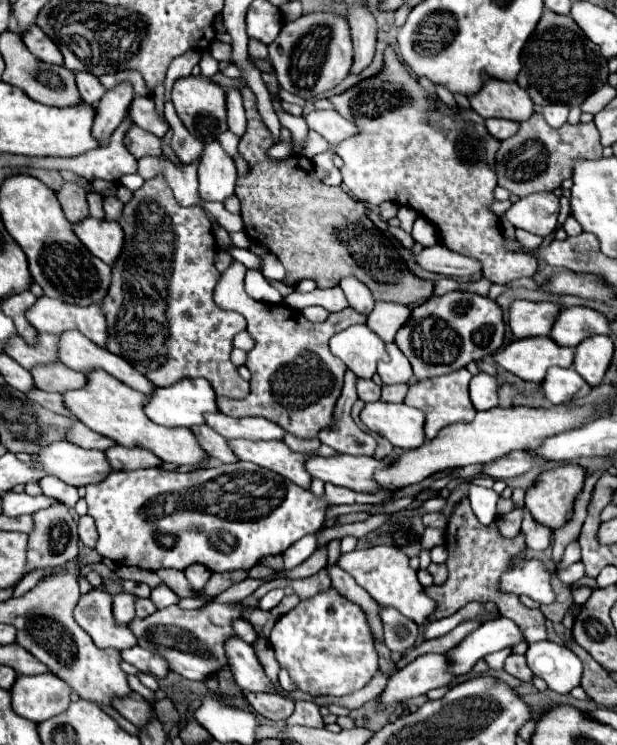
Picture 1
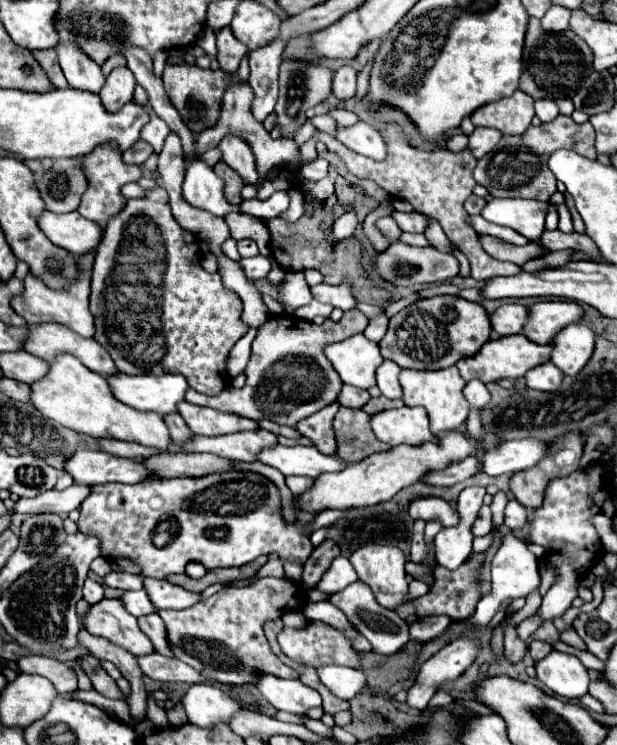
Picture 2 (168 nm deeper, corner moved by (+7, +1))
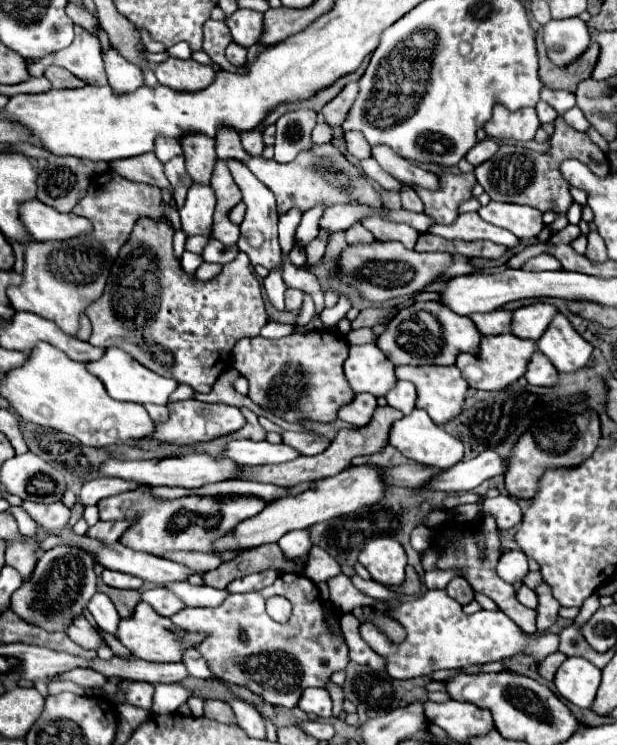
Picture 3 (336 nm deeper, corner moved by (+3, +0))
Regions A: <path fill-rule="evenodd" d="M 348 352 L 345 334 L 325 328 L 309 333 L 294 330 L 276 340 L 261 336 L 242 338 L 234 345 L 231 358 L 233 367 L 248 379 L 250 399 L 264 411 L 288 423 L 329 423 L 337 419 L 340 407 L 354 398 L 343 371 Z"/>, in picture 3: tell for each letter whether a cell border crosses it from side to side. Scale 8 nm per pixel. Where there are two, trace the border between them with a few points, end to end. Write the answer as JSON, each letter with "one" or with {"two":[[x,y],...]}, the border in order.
{"A":"one"}

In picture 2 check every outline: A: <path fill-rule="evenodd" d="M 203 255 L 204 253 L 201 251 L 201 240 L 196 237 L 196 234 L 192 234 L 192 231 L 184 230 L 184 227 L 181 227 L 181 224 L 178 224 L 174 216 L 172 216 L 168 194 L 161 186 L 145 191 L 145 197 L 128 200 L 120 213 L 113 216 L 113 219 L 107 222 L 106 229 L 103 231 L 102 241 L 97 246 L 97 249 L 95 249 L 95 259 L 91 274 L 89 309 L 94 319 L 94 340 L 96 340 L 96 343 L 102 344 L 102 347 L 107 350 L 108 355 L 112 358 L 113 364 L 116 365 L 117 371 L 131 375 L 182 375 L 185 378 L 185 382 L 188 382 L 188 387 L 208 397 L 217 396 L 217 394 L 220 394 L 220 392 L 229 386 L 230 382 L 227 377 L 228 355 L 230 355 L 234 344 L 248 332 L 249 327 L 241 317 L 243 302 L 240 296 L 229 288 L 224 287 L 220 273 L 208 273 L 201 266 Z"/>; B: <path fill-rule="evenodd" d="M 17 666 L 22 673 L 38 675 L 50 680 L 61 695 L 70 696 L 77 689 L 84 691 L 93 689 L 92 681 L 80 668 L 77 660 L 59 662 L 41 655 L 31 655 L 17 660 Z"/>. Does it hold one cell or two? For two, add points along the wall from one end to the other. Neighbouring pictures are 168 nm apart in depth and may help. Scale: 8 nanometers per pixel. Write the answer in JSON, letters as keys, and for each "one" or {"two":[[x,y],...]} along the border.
{"A":"one","B":{"two":[[64,663],[67,663],[76,673],[78,688]]}}

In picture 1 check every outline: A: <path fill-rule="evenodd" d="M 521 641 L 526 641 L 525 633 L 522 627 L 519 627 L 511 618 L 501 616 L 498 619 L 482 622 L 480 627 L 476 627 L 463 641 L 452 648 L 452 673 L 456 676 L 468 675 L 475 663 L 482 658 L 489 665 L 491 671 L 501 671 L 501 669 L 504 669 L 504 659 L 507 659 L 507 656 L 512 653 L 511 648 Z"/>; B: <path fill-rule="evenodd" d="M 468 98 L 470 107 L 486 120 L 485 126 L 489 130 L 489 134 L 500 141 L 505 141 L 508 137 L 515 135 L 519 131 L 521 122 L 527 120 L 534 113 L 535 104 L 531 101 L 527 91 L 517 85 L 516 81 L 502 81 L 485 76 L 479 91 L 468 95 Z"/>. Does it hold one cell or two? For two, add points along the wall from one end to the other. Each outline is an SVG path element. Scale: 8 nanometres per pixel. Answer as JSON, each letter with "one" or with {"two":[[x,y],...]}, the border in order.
{"A":{"two":[[510,648],[505,647],[493,651],[484,658]]},"B":{"two":[[485,119],[502,117],[517,120],[520,123]]}}

